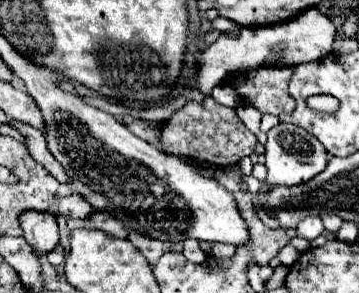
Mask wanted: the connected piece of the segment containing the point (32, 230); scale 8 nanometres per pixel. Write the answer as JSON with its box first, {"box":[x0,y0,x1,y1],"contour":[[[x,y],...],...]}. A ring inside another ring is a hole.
{"box":[19,210,59,256],"contour":[[[25,210],[19,216],[23,236],[31,244],[37,256],[45,256],[59,244],[59,230],[57,220],[49,212],[37,212],[37,210]]]}

